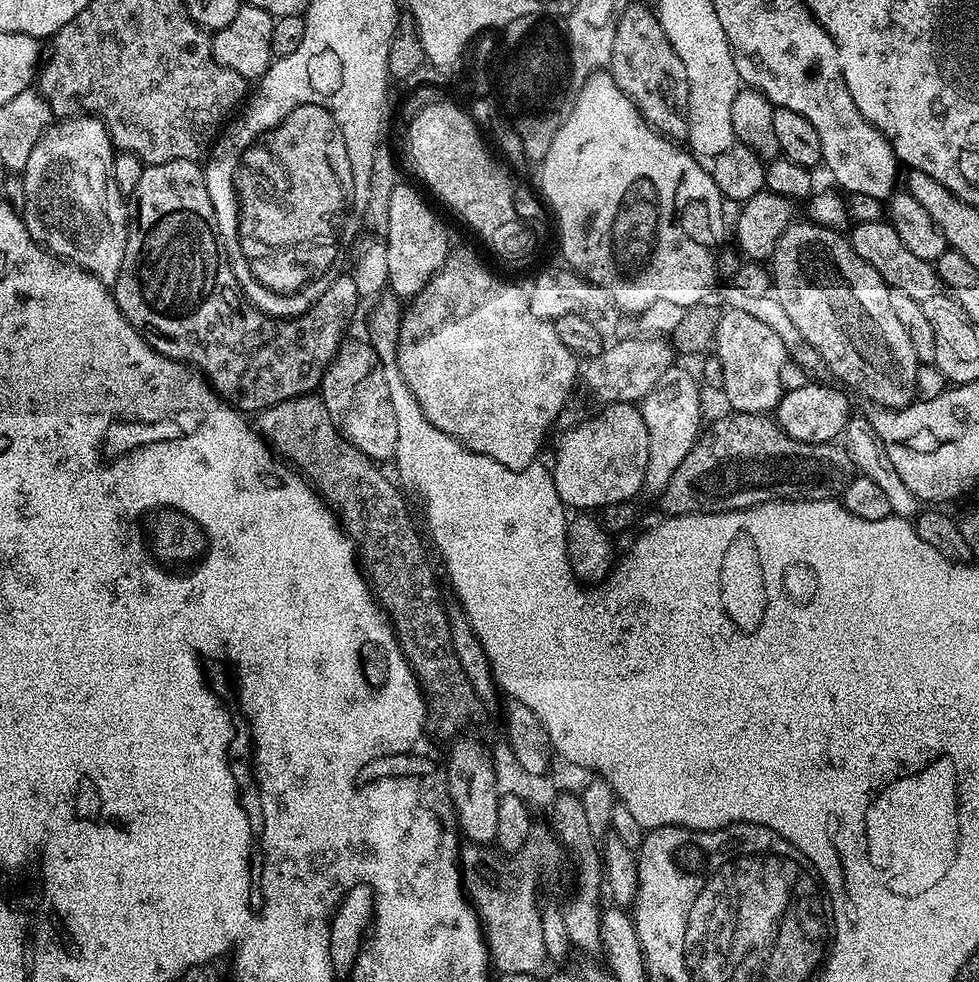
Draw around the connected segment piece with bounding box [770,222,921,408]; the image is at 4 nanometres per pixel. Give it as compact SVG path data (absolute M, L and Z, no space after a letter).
M793 222L778 238L770 261L775 299L782 302L790 322L798 326L798 334L818 350L821 361L840 380L846 380L862 395L882 408L905 408L917 399L916 379L920 359L906 334L906 326L898 322L894 306L890 306L890 289L874 266L855 253L847 235L835 228L823 228L811 222Z

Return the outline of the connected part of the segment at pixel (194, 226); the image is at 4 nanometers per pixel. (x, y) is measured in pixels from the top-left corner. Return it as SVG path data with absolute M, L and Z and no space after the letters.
M194 160L150 164L138 178L138 186L130 193L126 258L122 258L114 295L118 310L155 352L191 366L212 385L221 400L245 414L256 414L278 402L315 393L324 369L345 343L344 331L352 315L360 308L358 288L348 274L325 287L319 301L295 318L273 318L249 304L224 255L203 167Z

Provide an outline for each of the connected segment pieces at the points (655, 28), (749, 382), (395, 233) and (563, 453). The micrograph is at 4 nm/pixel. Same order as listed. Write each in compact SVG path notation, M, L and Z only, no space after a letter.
M633 3L620 15L614 36L614 54L610 65L614 82L634 102L644 121L673 142L688 139L688 79L682 58L670 46L666 30L662 30L659 15Z
M739 310L725 311L716 326L714 353L720 359L720 372L724 375L724 396L733 413L771 413L785 394L782 386L782 366L790 357L782 338L770 326L758 322L751 314Z
M404 182L397 183L394 194L390 194L390 222L386 245L389 256L388 282L397 297L414 298L440 273L448 261L448 232L444 224L432 213L432 208Z
M609 404L599 409L601 412L597 414L593 420L584 420L577 428L572 428L560 440L560 449L556 452L556 465L551 465L552 480L556 483L556 492L560 496L560 500L565 506L576 507L576 510L597 510L603 509L609 504L623 504L625 502L635 501L636 495L641 495L644 487L644 479L646 478L646 464L650 458L650 442L648 441L648 431L646 430L646 422L642 418L639 407L636 404Z

